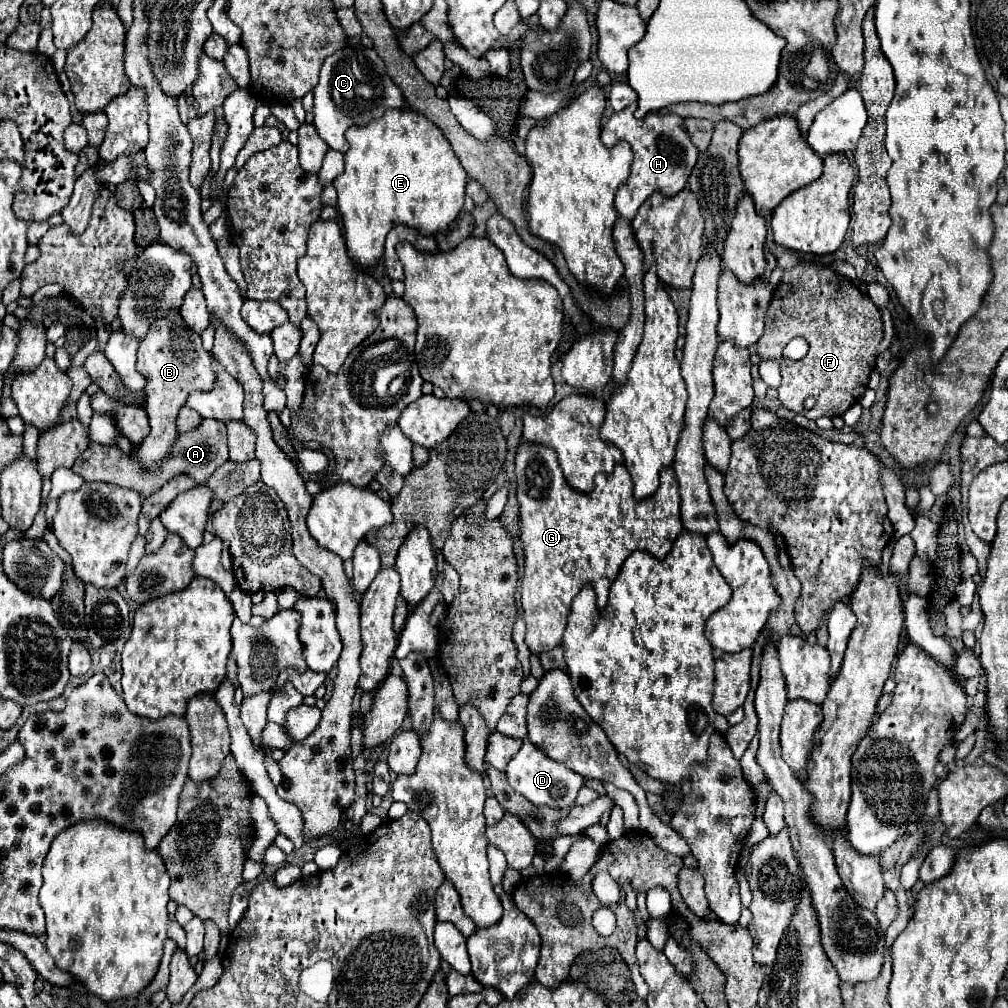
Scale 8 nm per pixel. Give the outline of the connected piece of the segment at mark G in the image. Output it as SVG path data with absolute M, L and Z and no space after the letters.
M541 443L521 445L515 459L517 499L521 505L521 541L525 549L525 577L521 583L521 607L527 623L527 647L531 653L545 653L561 645L573 597L587 585L597 593L597 607L607 605L609 587L615 581L623 561L633 551L645 551L657 559L665 559L675 537L683 531L679 515L679 485L671 467L661 471L661 485L653 497L637 501L631 491L631 477L623 465L615 465L613 473L595 476L595 493L585 495L571 489L563 477L557 455Z

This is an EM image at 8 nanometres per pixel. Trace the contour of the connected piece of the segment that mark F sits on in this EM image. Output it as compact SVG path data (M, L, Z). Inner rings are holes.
M799 263L785 269L783 281L767 309L765 333L757 343L761 359L781 359L785 345L793 337L803 337L809 343L809 353L801 361L781 361L781 403L807 419L843 415L867 389L871 365L875 365L877 357L875 349L883 339L879 309L831 267ZM807 397L815 397L811 409L805 409Z

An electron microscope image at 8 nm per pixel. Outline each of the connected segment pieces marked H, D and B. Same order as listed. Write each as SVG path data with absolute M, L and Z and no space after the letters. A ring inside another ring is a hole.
M629 105L623 111L613 113L601 130L601 140L606 147L612 147L612 138L623 139L631 145L633 155L635 155L635 159L631 163L629 181L625 187L619 187L619 191L615 195L615 209L625 221L631 221L637 215L639 205L643 201L647 201L653 193L659 191L667 197L677 195L687 185L689 173L695 167L697 155L699 155L697 147L691 143L687 131L685 131L683 119L679 115L649 113L643 119L635 119L633 113L635 113L635 105Z
M523 739L521 751L509 761L505 775L509 779L509 785L517 793L525 795L531 803L547 805L547 807L553 807L553 809L573 807L575 797L577 797L579 789L583 787L583 779L577 773L567 769L563 763L557 763L557 761L545 757L545 753L541 749L537 749L535 745L531 745L531 741L527 741L527 739Z
M171 313L167 319L157 319L145 339L139 343L137 351L137 371L147 379L147 415L149 418L149 437L139 447L139 463L157 465L169 453L173 439L179 435L175 427L175 417L181 405L185 405L189 393L213 389L217 375L211 367L211 355L201 347L201 337L185 327L179 313Z

